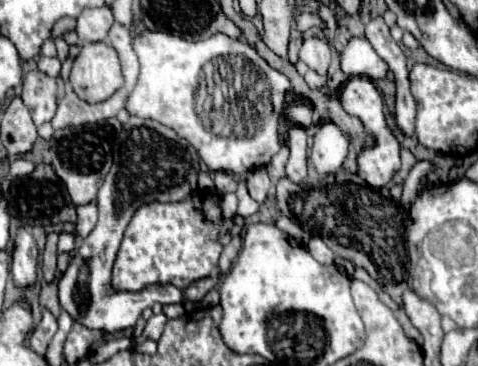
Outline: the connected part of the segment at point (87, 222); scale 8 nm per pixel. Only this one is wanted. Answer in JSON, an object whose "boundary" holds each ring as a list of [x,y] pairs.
{"boundary":[[[89,202],[83,206],[77,206],[77,218],[79,218],[77,220],[77,234],[85,238],[97,224],[97,204]]]}

